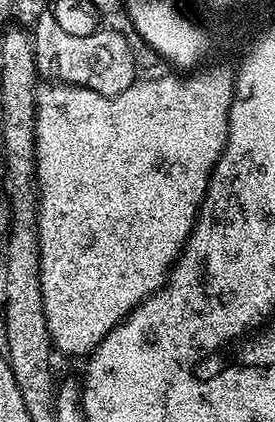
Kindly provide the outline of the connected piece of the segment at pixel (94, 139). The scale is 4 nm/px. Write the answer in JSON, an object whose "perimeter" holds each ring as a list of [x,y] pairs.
{"perimeter":[[[214,64],[211,68],[202,66],[193,74],[174,74],[176,76],[154,76],[151,80],[135,79],[122,93],[115,96],[98,94],[95,90],[55,86],[39,87],[36,92],[34,109],[34,154],[36,157],[36,193],[38,214],[36,231],[38,233],[38,271],[41,273],[42,306],[46,316],[46,326],[50,331],[50,343],[66,356],[89,357],[94,348],[127,316],[136,305],[158,291],[166,282],[175,260],[182,252],[182,246],[194,229],[198,209],[206,196],[206,186],[212,170],[226,145],[230,107],[234,101],[235,69]]]}

